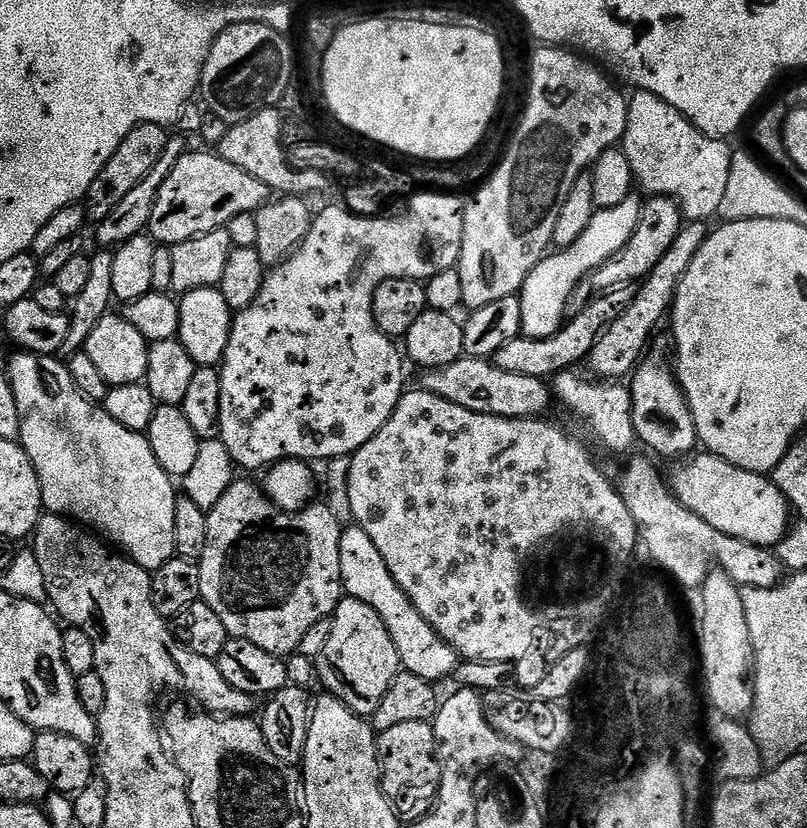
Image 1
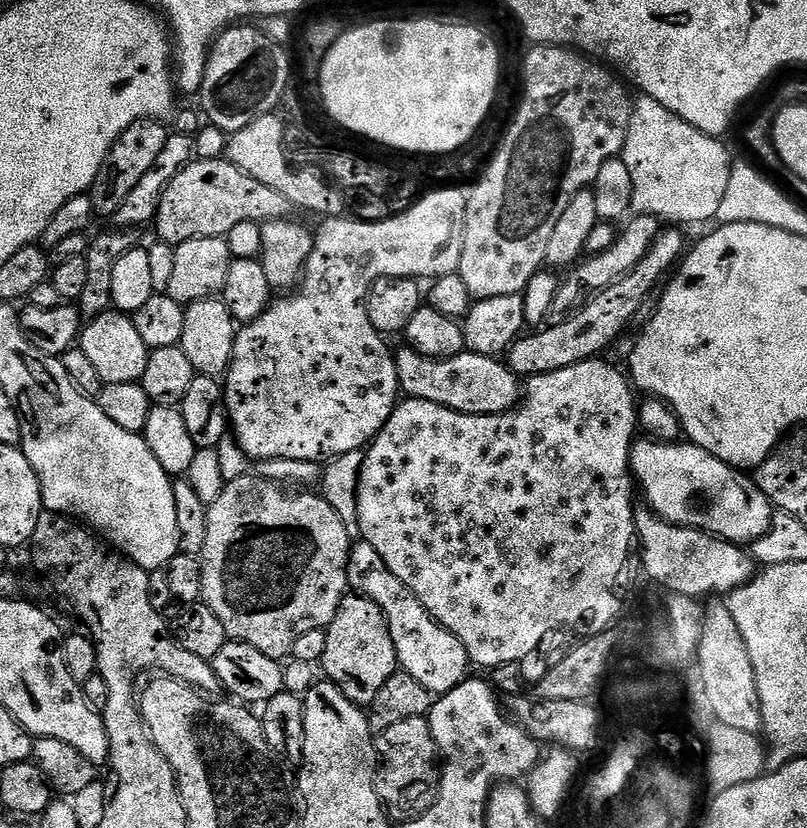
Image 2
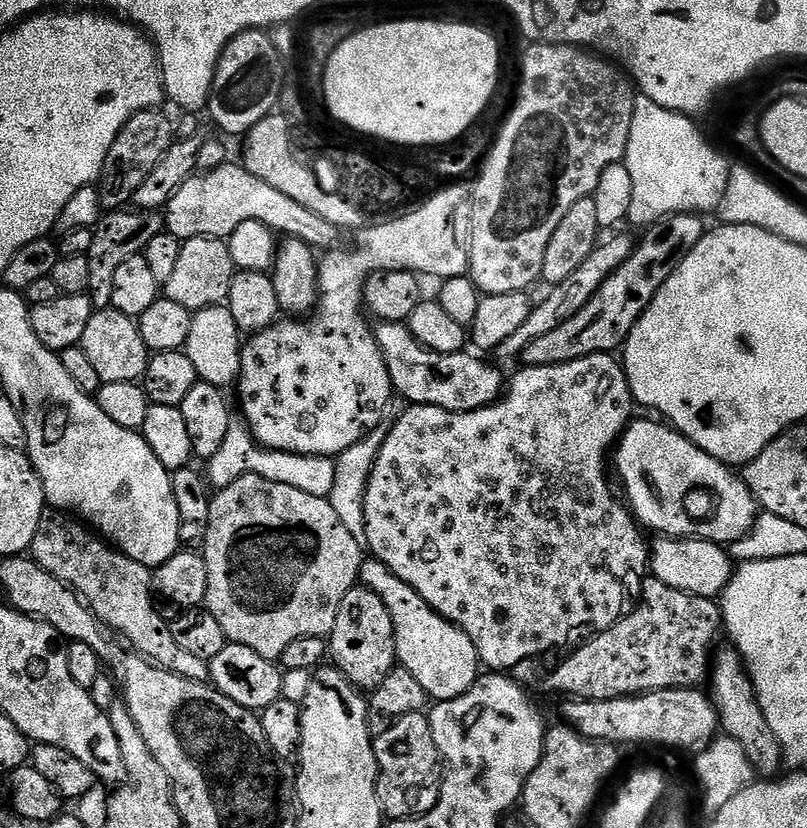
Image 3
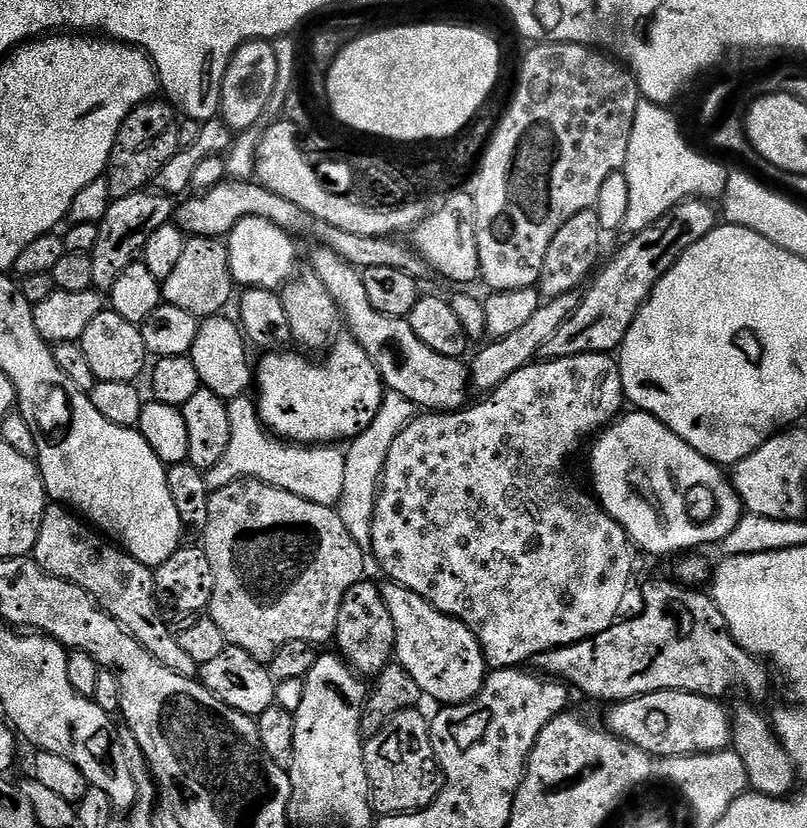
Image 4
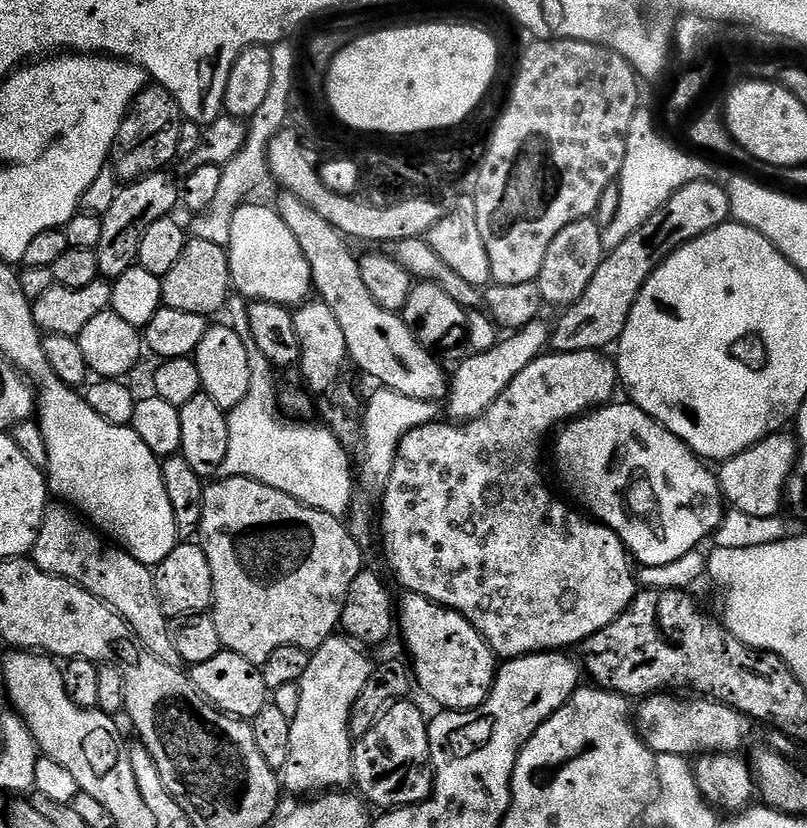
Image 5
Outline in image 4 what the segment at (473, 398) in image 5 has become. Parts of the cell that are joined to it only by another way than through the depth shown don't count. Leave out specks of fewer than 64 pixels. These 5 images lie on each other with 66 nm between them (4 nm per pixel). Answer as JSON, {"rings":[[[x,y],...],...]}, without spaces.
{"rings":[[[575,291],[570,294],[558,294],[558,298],[553,300],[545,299],[538,311],[515,334],[506,334],[506,338],[497,340],[489,339],[487,343],[480,346],[485,346],[485,348],[478,349],[476,357],[470,360],[471,387],[475,391],[477,388],[478,391],[484,392],[480,394],[490,394],[499,384],[506,382],[506,378],[510,378],[514,370],[522,370],[528,364],[533,363],[540,356],[541,346],[558,331],[558,326],[562,326],[566,318],[574,314],[574,310],[578,310],[580,298],[581,293]]]}

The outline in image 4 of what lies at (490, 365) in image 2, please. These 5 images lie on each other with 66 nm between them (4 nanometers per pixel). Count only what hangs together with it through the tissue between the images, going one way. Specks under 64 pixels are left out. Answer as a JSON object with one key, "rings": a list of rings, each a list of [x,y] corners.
{"rings":[[[313,247],[311,271],[318,274],[322,286],[334,298],[336,311],[348,323],[347,331],[370,354],[374,366],[378,366],[378,374],[384,380],[384,387],[389,392],[402,394],[417,409],[430,412],[459,412],[469,403],[470,368],[463,359],[446,354],[438,354],[438,350],[430,350],[418,334],[408,325],[405,318],[394,318],[374,310],[370,306],[370,298],[366,298],[366,286],[361,269],[350,266],[334,250]]]}

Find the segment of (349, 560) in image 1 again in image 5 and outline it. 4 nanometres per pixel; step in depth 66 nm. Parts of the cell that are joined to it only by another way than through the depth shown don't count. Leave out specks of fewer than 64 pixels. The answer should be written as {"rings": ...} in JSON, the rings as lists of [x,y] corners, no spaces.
{"rings":[[[405,591],[403,595],[398,600],[398,632],[404,635],[407,659],[419,691],[421,688],[434,703],[440,704],[436,706],[449,712],[469,712],[482,706],[498,671],[492,647],[462,614],[435,604],[422,594]]]}

